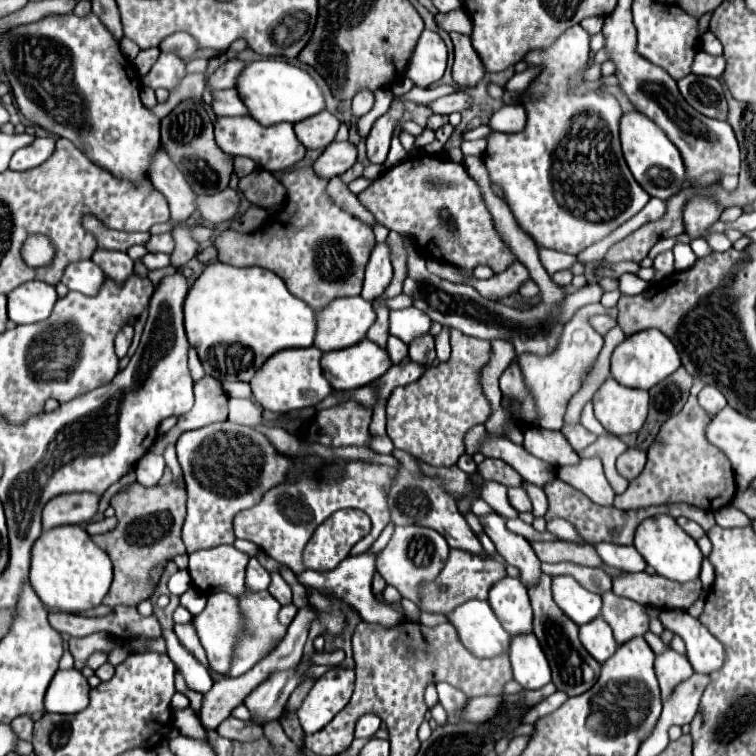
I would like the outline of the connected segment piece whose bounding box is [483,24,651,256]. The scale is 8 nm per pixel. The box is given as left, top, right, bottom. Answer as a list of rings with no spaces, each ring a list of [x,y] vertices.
[[[577,24],[565,30],[549,48],[531,50],[525,60],[535,66],[543,64],[545,70],[531,82],[531,98],[525,102],[527,124],[521,132],[503,134],[493,132],[487,136],[487,150],[483,162],[489,170],[489,178],[505,188],[509,208],[519,220],[519,226],[541,246],[567,254],[579,254],[583,248],[599,242],[617,226],[635,216],[647,202],[649,194],[635,182],[627,168],[619,142],[619,120],[623,116],[619,102],[607,92],[589,92],[585,96],[569,96],[567,90],[579,84],[579,72],[589,62],[589,34]]]

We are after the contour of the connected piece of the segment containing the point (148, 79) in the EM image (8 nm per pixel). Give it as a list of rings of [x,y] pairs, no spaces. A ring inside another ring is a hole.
[[[161,52],[151,72],[143,76],[143,84],[151,88],[175,88],[177,82],[185,76],[185,62],[173,52]]]

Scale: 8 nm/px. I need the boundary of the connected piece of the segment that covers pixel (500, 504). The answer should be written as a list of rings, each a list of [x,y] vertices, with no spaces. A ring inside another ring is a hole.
[[[485,480],[483,486],[481,486],[481,498],[495,510],[495,512],[501,512],[503,518],[513,518],[517,516],[517,510],[509,504],[507,496],[507,486],[495,482],[495,480]]]

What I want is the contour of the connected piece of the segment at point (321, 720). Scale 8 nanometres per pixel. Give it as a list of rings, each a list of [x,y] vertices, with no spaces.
[[[343,666],[329,668],[321,678],[315,680],[313,688],[305,696],[301,708],[297,710],[305,734],[315,734],[339,710],[343,710],[343,706],[351,698],[353,682],[355,682],[353,670]]]

